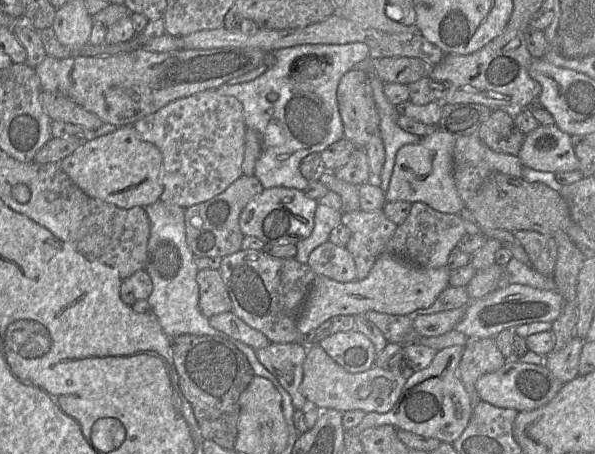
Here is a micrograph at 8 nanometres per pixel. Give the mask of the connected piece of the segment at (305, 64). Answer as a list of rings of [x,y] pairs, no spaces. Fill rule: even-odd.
[[[354,42],[354,43],[347,43],[347,44],[301,44],[301,45],[294,45],[289,46],[286,48],[278,49],[274,52],[266,52],[265,56],[265,63],[262,65],[266,65],[268,68],[267,70],[261,74],[259,77],[244,83],[237,83],[237,84],[223,84],[216,89],[208,89],[208,90],[217,90],[217,92],[221,95],[226,96],[233,96],[238,99],[242,106],[243,106],[243,113],[244,113],[244,121],[247,129],[254,130],[260,135],[261,141],[261,155],[256,161],[254,174],[261,182],[264,189],[272,188],[272,187],[286,187],[286,188],[293,188],[304,191],[307,187],[309,180],[307,180],[300,172],[300,163],[302,159],[304,159],[307,155],[311,153],[320,153],[324,151],[328,146],[337,142],[338,140],[344,137],[343,134],[343,124],[340,116],[340,112],[338,109],[338,101],[337,101],[337,89],[339,82],[343,75],[348,72],[349,70],[353,69],[354,66],[367,58],[369,58],[369,48],[365,43],[362,42]],[[321,58],[326,58],[326,63],[320,63],[319,60]],[[296,72],[297,74],[303,73],[302,78],[297,78],[294,80],[292,78],[293,73]],[[271,92],[276,92],[278,94],[278,99],[274,102],[270,102],[267,99],[267,95]]]

